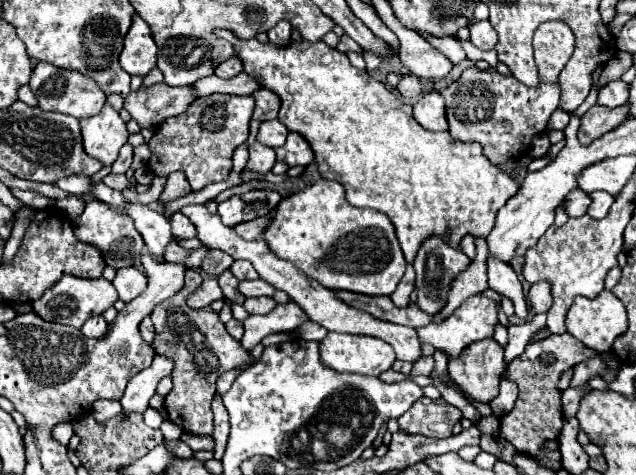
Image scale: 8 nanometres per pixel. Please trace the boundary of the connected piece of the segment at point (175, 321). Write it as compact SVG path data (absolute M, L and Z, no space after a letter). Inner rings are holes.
M186 270L186 284L184 288L174 294L170 300L158 304L150 318L154 322L154 342L150 344L156 354L168 356L174 362L172 370L172 390L164 398L164 410L168 412L168 420L178 424L184 432L196 434L196 436L208 436L214 432L212 424L212 410L210 402L216 394L216 380L234 368L248 368L256 360L252 360L250 352L240 344L240 340L232 338L220 316L208 306L208 308L188 308L188 296L200 288L202 276L196 270Z

